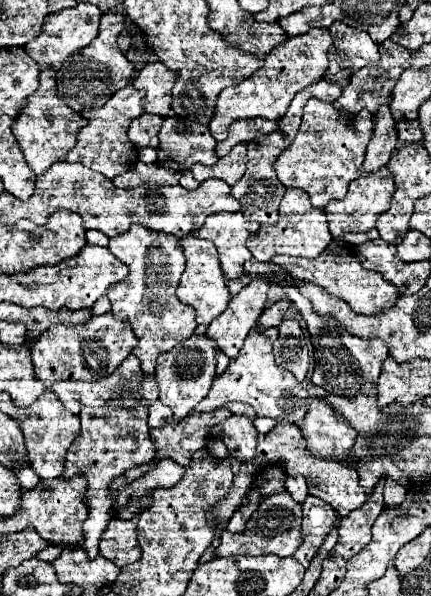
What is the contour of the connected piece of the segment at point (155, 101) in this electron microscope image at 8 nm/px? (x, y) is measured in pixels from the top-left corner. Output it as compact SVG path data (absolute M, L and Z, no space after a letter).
M162 62L146 64L134 78L132 86L138 90L146 90L144 96L144 110L154 112L160 116L166 116L172 104L172 86L176 82L178 74L168 70Z

